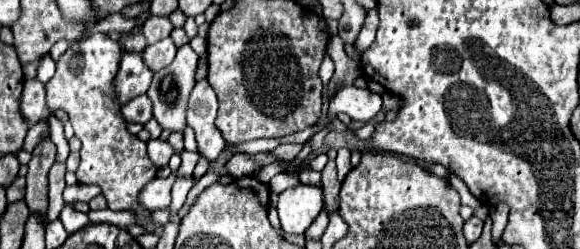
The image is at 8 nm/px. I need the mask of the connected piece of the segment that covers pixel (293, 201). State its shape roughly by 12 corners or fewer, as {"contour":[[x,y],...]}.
{"contour":[[321,187],[285,189],[277,203],[287,233],[305,233],[323,209]]}

